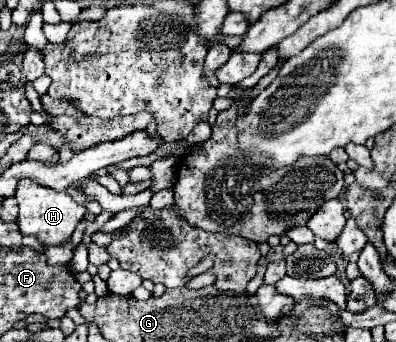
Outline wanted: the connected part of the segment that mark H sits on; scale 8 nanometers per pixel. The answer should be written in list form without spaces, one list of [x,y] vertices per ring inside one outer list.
[[[22,179],[18,183],[16,201],[20,207],[20,217],[18,217],[20,231],[24,235],[36,235],[44,245],[62,245],[66,239],[70,239],[74,227],[80,223],[84,215],[84,207],[78,205],[66,191],[54,191],[42,187],[32,179]]]

